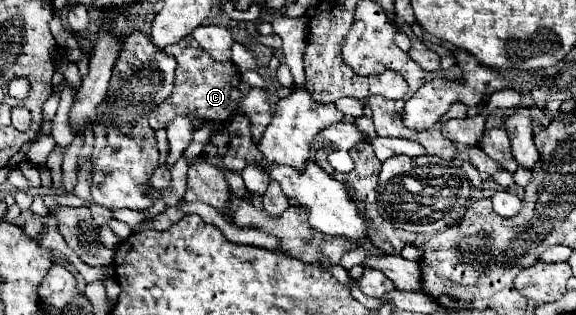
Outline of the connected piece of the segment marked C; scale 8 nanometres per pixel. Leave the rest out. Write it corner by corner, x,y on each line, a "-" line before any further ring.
193,36
183,38
179,44
171,44
165,48
167,54
171,54
177,60
177,70
175,70
175,88
171,98
175,102
161,102
151,114
149,114
149,126
153,130
167,130
169,122
177,116
189,116
193,118
193,130
199,130
205,124
217,122
225,124
231,122
237,114
247,116
251,122
251,138
257,144
265,132
265,128
271,122
271,106
267,92
261,88
251,88
247,94
239,90
241,82
241,72
233,62
217,62
213,60
197,42

